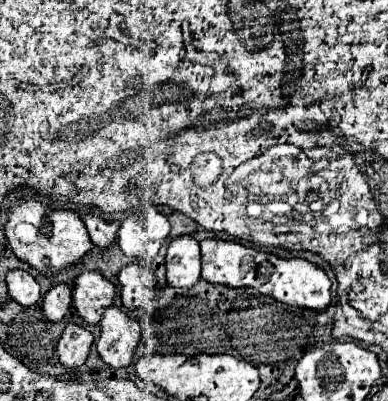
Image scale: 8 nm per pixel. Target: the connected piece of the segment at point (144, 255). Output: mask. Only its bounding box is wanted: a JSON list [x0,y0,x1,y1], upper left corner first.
[119,205,171,261]

